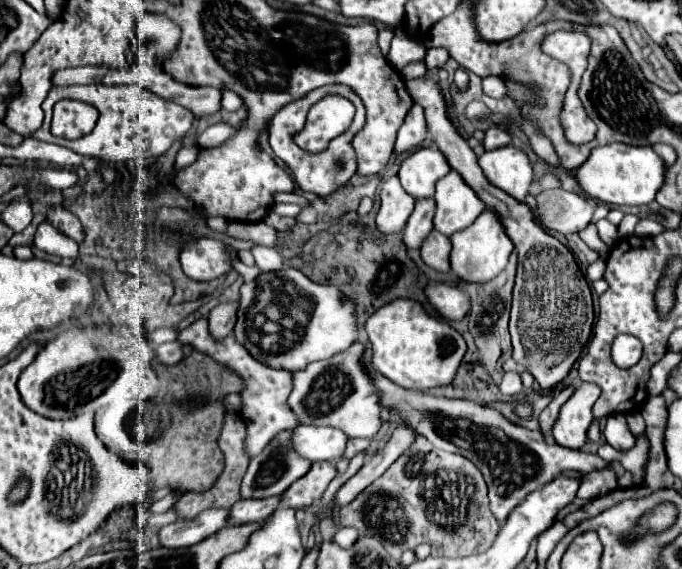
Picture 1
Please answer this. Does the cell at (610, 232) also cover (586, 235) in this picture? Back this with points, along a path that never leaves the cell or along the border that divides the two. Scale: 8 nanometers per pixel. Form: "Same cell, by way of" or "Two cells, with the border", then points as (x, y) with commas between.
Two cells, with the border (593, 224), (596, 226), (602, 241), (611, 248)

